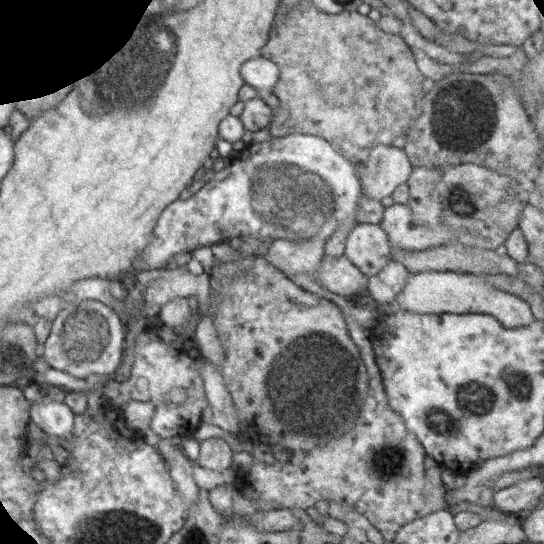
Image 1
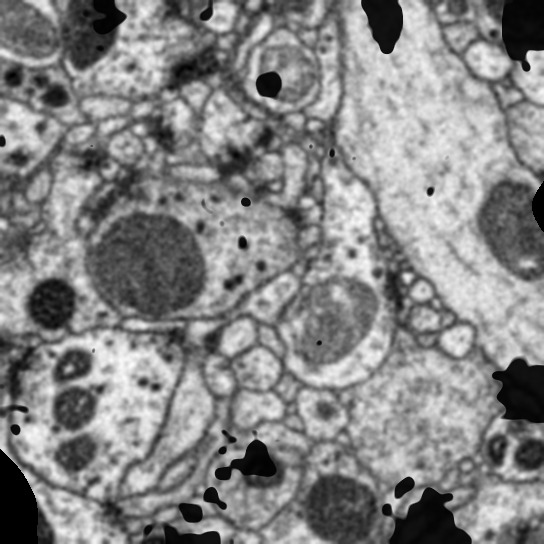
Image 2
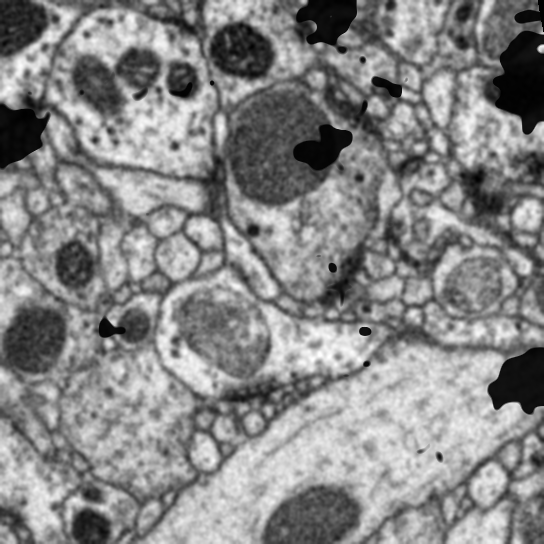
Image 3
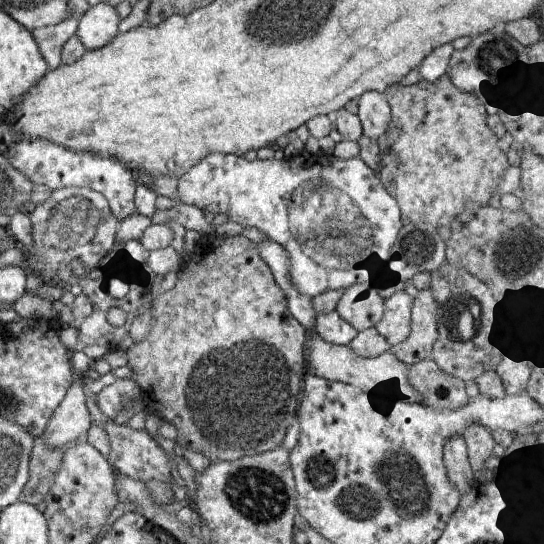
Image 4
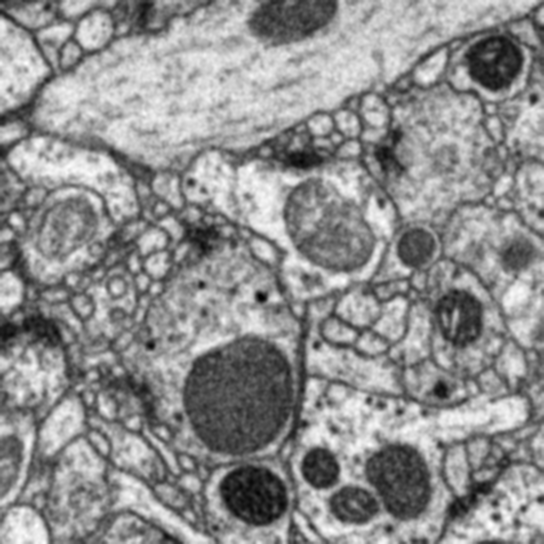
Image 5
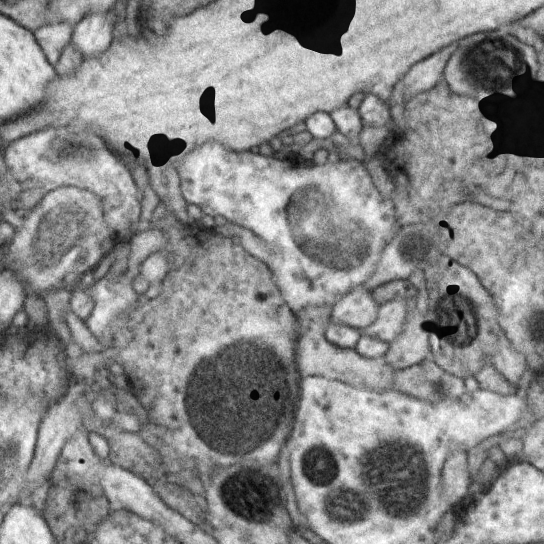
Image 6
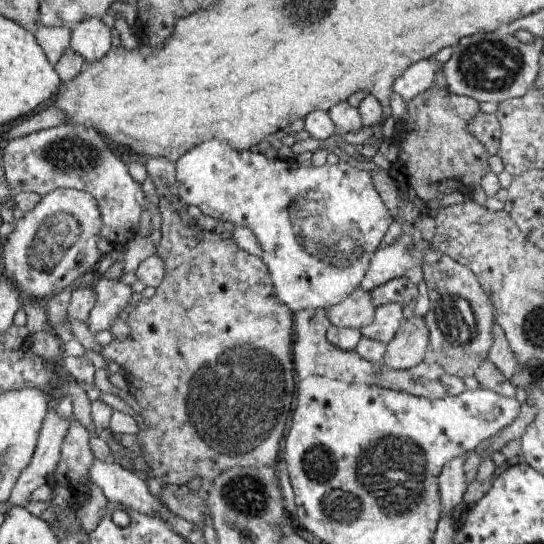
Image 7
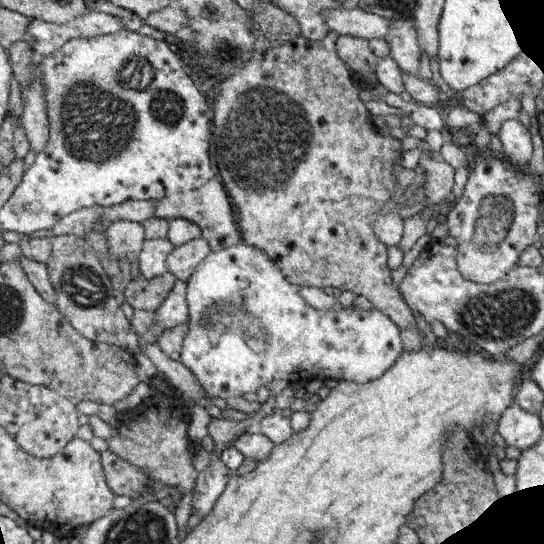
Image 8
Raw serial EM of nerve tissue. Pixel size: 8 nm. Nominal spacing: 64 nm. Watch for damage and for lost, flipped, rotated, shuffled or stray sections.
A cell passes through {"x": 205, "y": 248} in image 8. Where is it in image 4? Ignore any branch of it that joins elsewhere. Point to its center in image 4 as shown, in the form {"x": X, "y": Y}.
{"x": 363, "y": 307}

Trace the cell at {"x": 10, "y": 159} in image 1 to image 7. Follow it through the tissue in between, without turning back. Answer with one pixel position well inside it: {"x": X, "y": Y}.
{"x": 91, "y": 39}

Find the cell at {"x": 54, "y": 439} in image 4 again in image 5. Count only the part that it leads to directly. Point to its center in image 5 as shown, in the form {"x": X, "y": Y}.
{"x": 69, "y": 420}

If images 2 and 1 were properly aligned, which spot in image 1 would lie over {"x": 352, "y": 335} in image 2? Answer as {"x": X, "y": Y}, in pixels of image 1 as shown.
{"x": 299, "y": 173}

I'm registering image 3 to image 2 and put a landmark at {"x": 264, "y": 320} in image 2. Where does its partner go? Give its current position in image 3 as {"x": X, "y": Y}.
{"x": 224, "y": 264}

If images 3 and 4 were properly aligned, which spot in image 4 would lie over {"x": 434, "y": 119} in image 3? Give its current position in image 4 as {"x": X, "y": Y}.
{"x": 83, "y": 390}

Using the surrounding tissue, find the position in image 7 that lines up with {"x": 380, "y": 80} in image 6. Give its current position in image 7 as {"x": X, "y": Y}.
{"x": 380, "y": 80}

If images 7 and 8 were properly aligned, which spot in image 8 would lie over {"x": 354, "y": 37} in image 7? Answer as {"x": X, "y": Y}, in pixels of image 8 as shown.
{"x": 272, "y": 521}

